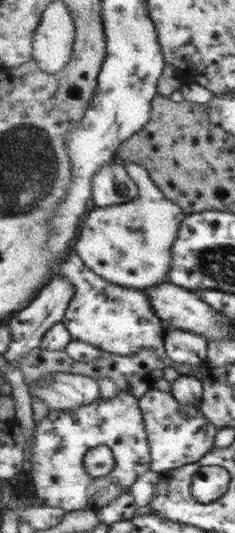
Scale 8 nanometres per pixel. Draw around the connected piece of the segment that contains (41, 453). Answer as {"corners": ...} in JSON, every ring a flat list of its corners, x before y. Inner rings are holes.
{"corners":[[119,391,114,398,100,398,75,410,51,411,35,429,30,474,37,497,44,501,44,505,61,508,69,513,80,510,99,511,119,498,123,492,131,491,139,477,152,470,150,438,145,423,140,397,135,397,135,394,129,392],[100,445,108,445,112,449,116,466,109,475,93,477,85,470,84,457,90,449]]}

